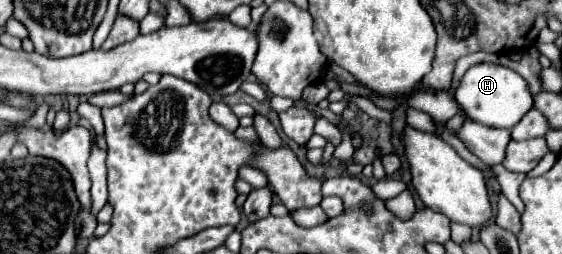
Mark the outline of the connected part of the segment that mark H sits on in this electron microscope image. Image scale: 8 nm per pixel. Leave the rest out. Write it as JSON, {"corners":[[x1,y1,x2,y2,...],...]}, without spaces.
{"corners":[[478,63,470,67,456,89,456,101,466,111,466,117,472,117,474,121,488,127,506,129,512,129,534,107,534,97,526,79,516,71,494,63]]}

